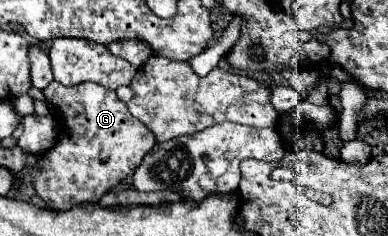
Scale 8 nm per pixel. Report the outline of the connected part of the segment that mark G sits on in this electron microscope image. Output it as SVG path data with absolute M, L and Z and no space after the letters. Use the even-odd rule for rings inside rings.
M52 81L44 89L44 95L50 105L64 111L64 129L56 147L42 155L38 169L32 173L36 193L52 209L64 211L80 203L98 203L102 195L132 175L144 155L156 145L152 131L142 121L132 117L126 103L120 101L114 91L102 85L88 81L66 87ZM68 103L72 103L72 107L68 107Z

